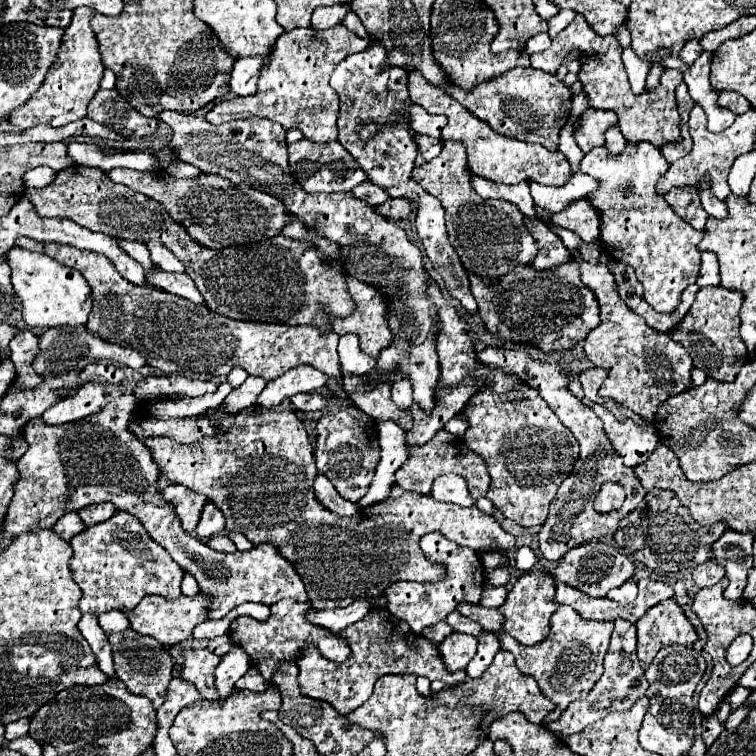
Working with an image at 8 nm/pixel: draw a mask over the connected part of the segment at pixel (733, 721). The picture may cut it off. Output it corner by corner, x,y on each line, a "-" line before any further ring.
743,703
741,707
737,707
735,711
731,711
731,715
729,715
729,719
727,719
727,723
725,723
725,727
727,729
735,729
735,727
739,727
741,725
741,721
747,717
747,713
751,711
751,705
749,703

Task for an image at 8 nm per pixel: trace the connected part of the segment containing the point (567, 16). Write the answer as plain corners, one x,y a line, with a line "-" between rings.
563,9
559,15
555,15
555,17
551,17
551,21
549,21
549,35
551,37
555,37
557,33
561,33
561,29
563,27
567,27
571,21
573,21
573,17
575,17
577,13
575,11
571,11
571,9

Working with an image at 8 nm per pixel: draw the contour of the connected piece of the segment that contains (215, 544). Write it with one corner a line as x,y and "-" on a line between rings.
215,535
215,537
211,537
211,539
207,541
207,545
209,545
211,549
215,549
215,551
221,551
221,553
235,553
235,551
237,551
235,545
233,545
233,541
231,541
229,537
225,537
225,535

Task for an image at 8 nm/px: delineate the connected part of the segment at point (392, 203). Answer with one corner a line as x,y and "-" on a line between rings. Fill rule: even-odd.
389,199
385,205
377,205
375,207
375,213
381,215
381,217
385,217
385,219
397,221
397,219
409,217
409,213
411,213
411,207
409,205
411,203
407,199

